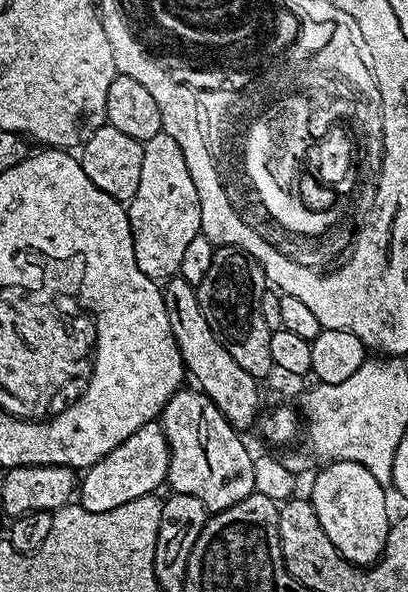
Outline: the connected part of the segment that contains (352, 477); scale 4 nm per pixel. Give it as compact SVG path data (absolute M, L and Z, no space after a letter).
M328 462L321 468L308 500L320 520L320 528L324 528L324 536L354 565L373 566L382 556L392 525L392 514L386 511L387 487L382 486L364 464Z

